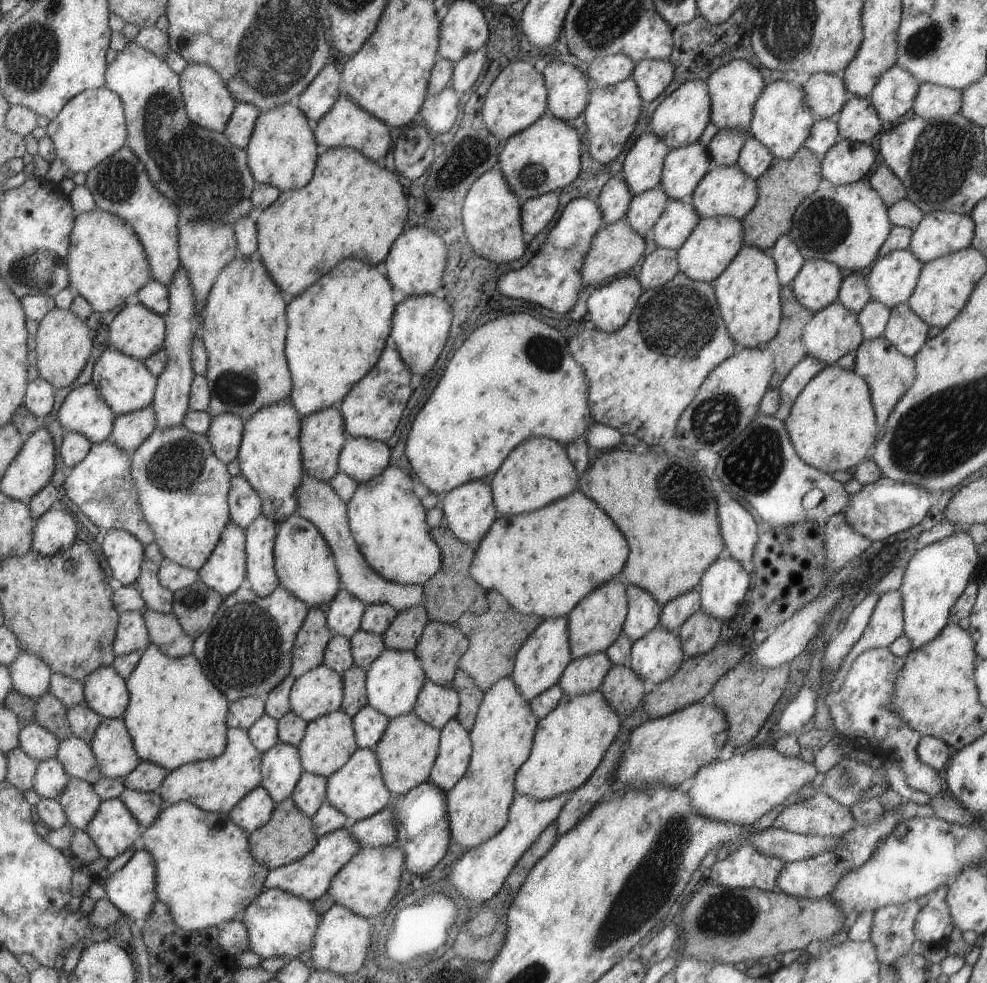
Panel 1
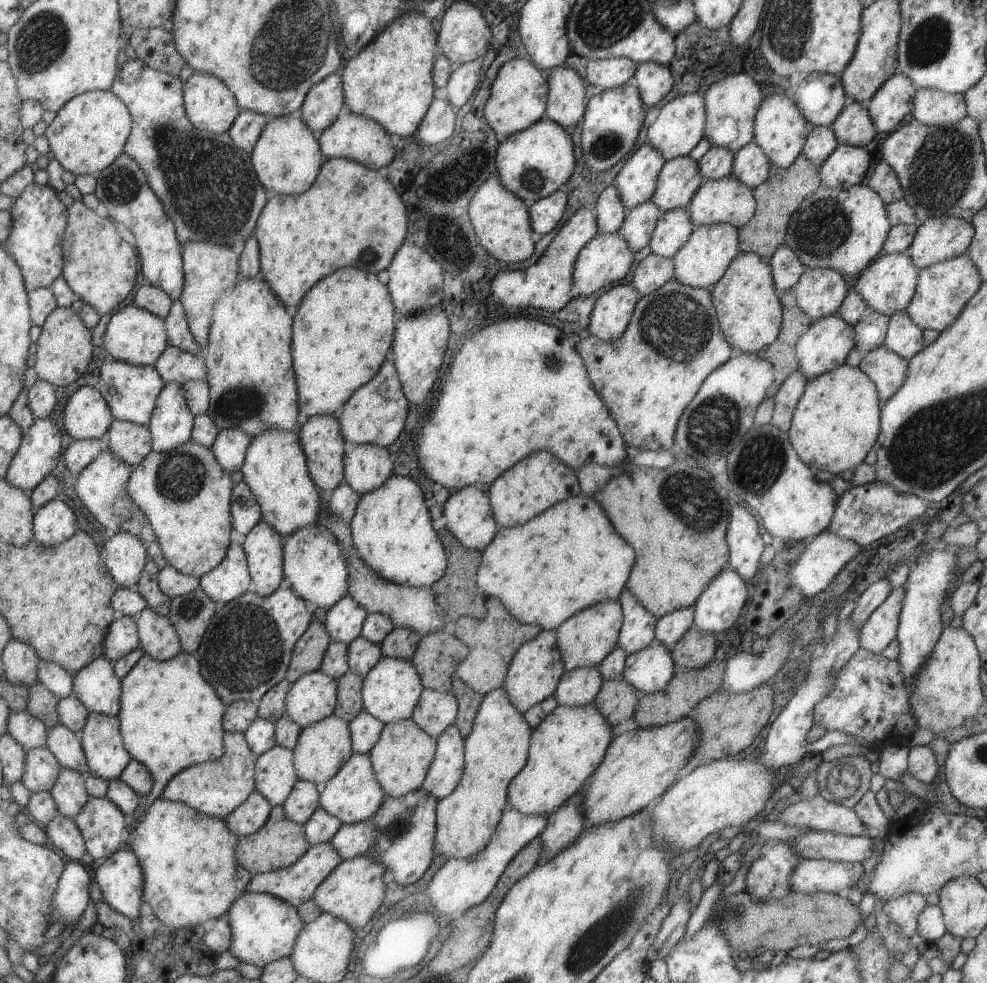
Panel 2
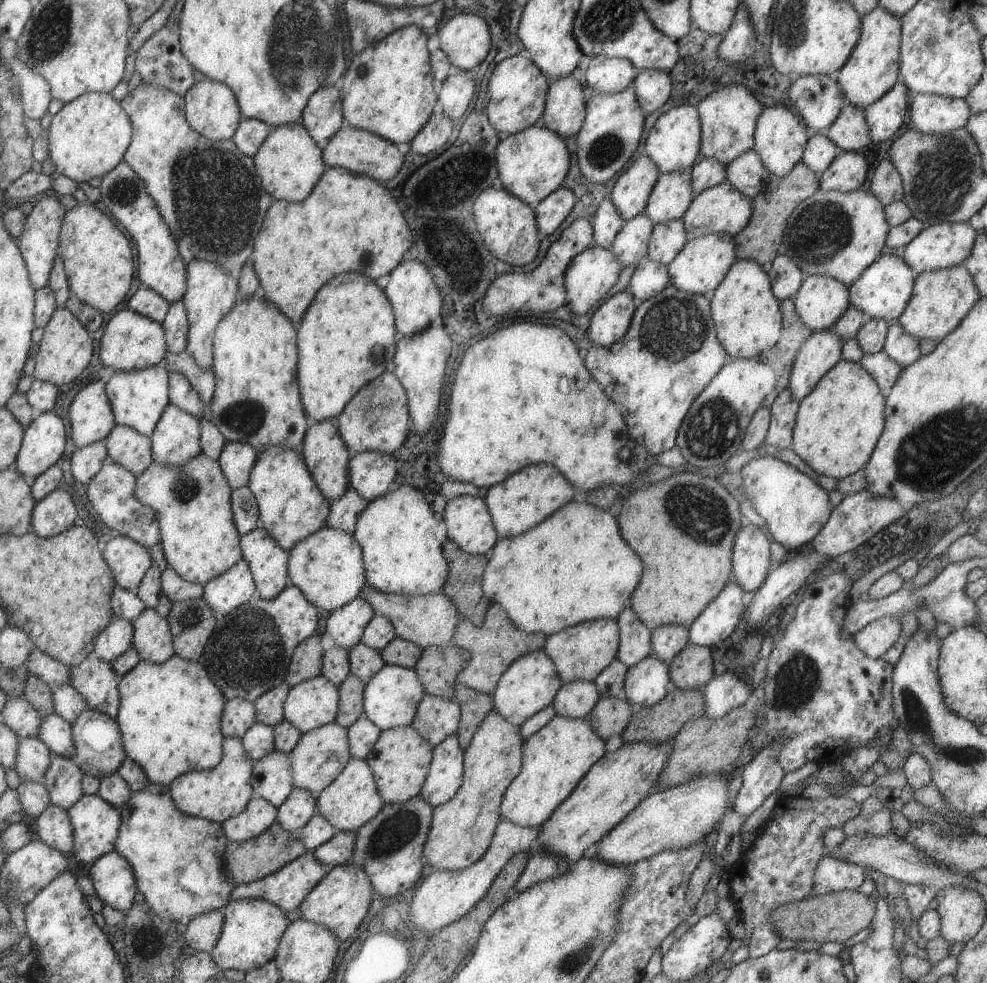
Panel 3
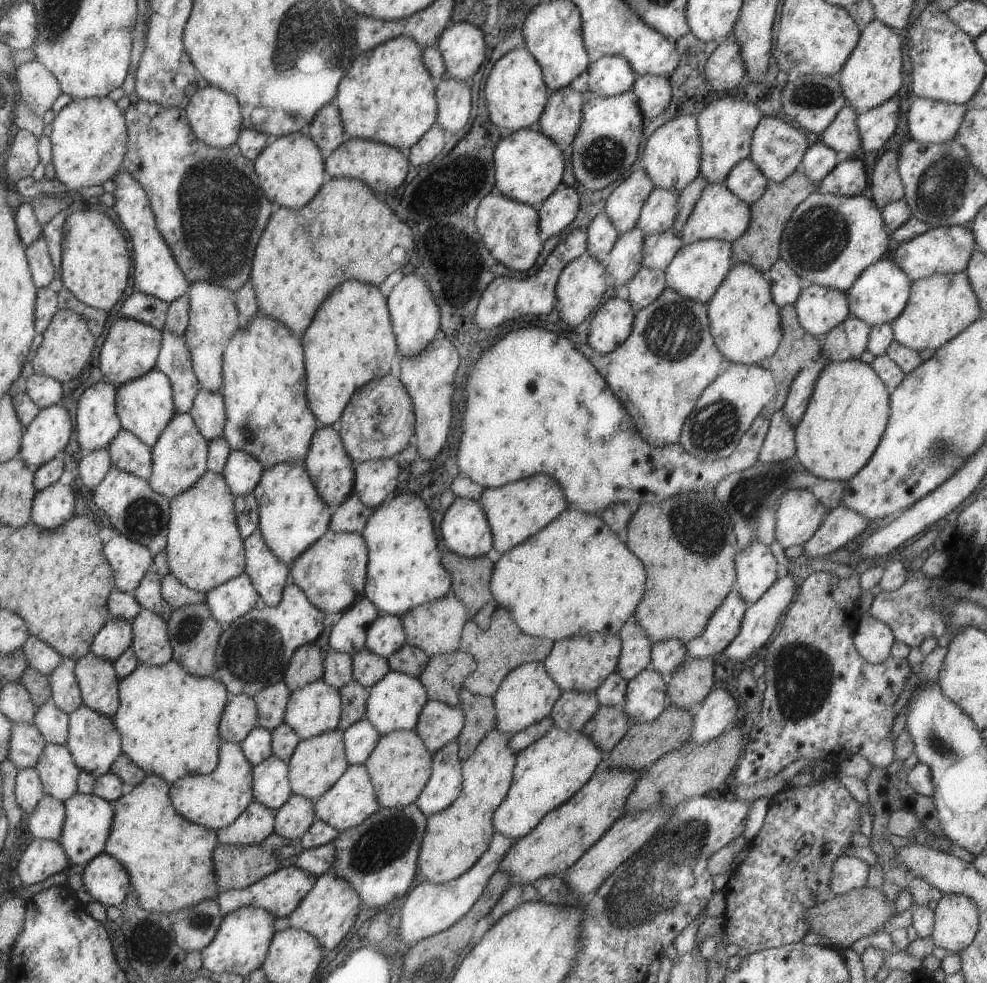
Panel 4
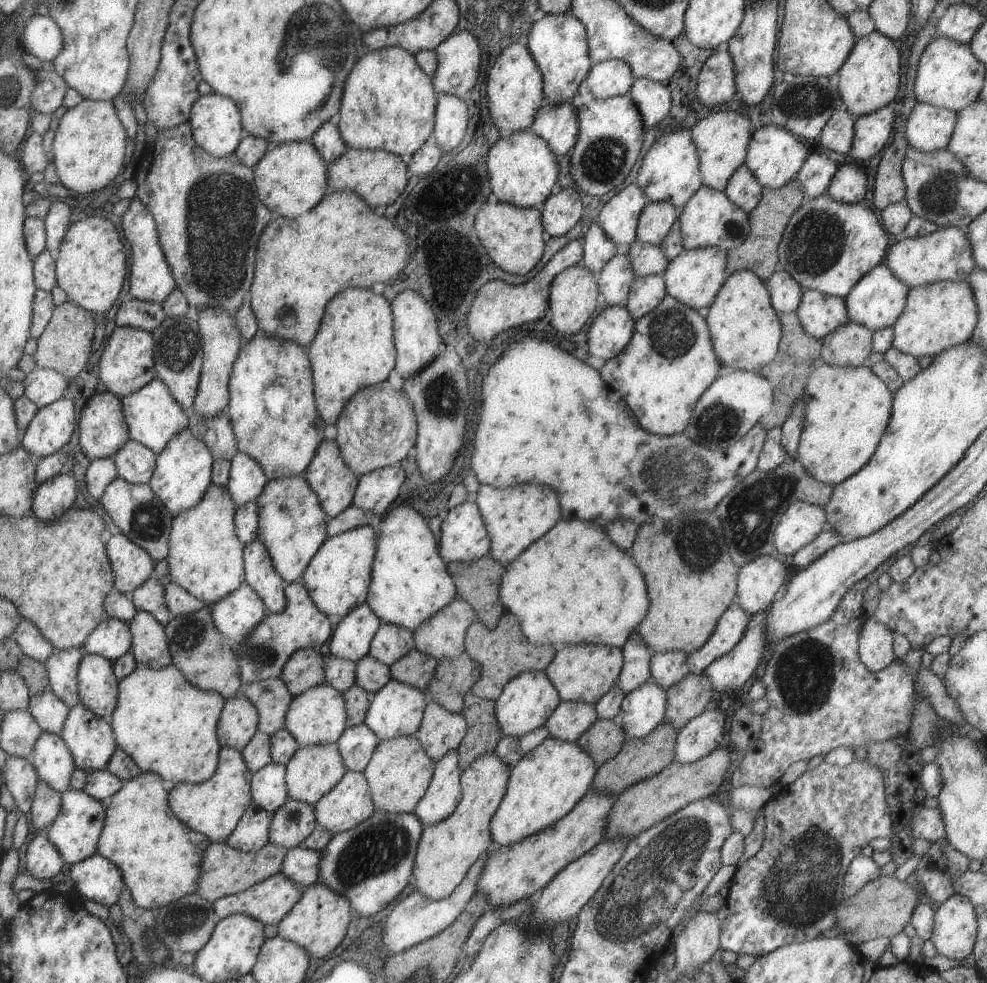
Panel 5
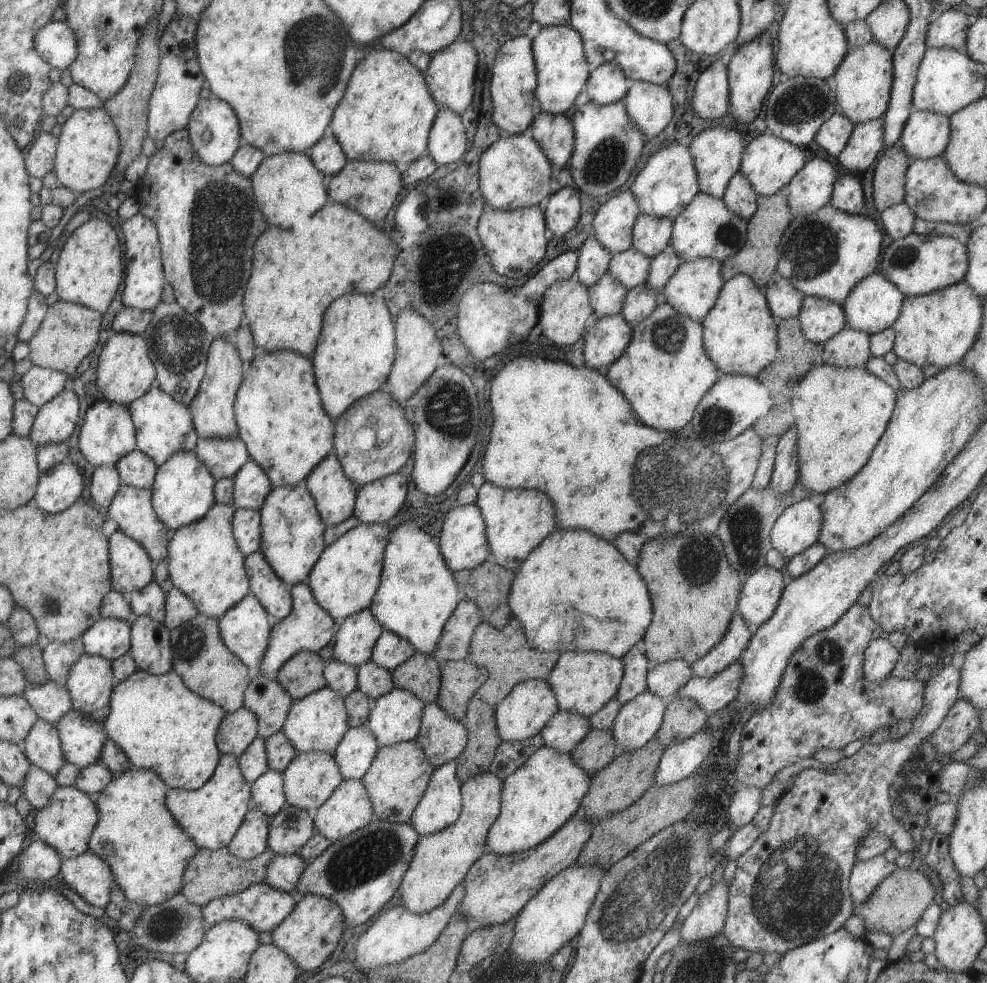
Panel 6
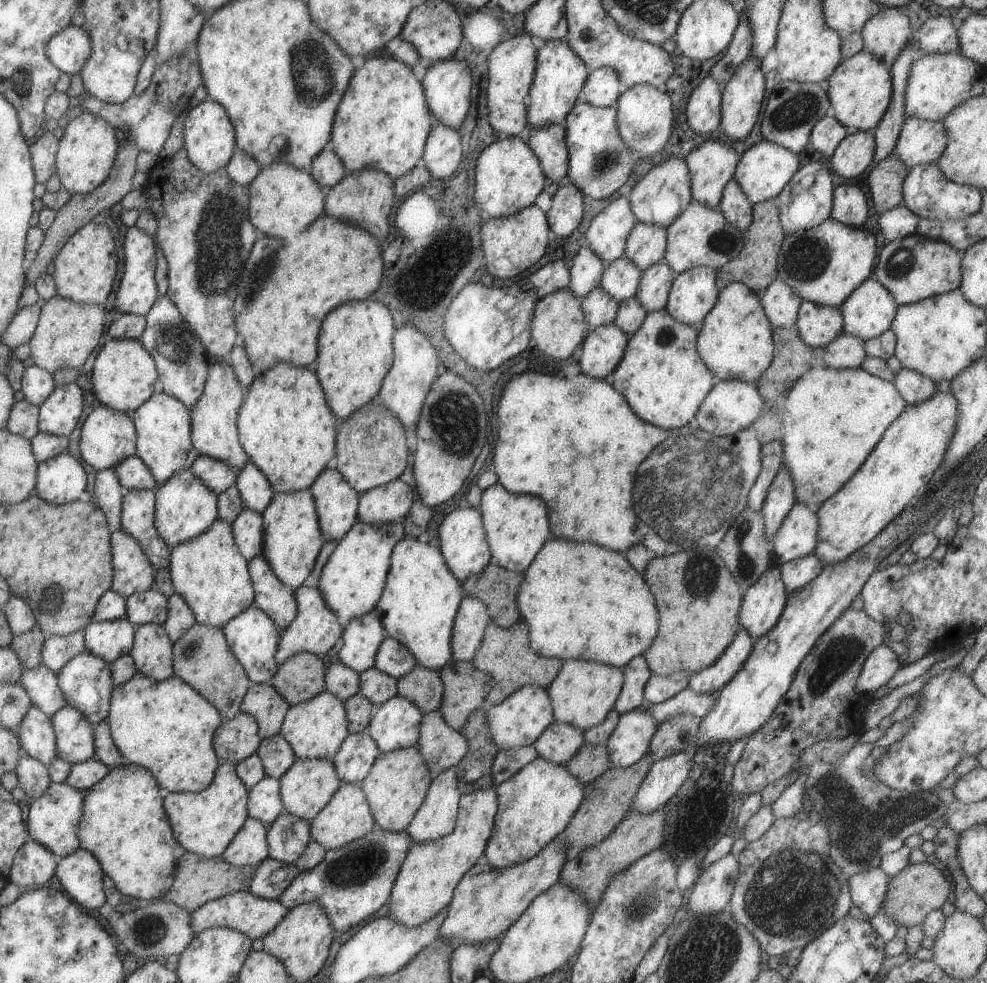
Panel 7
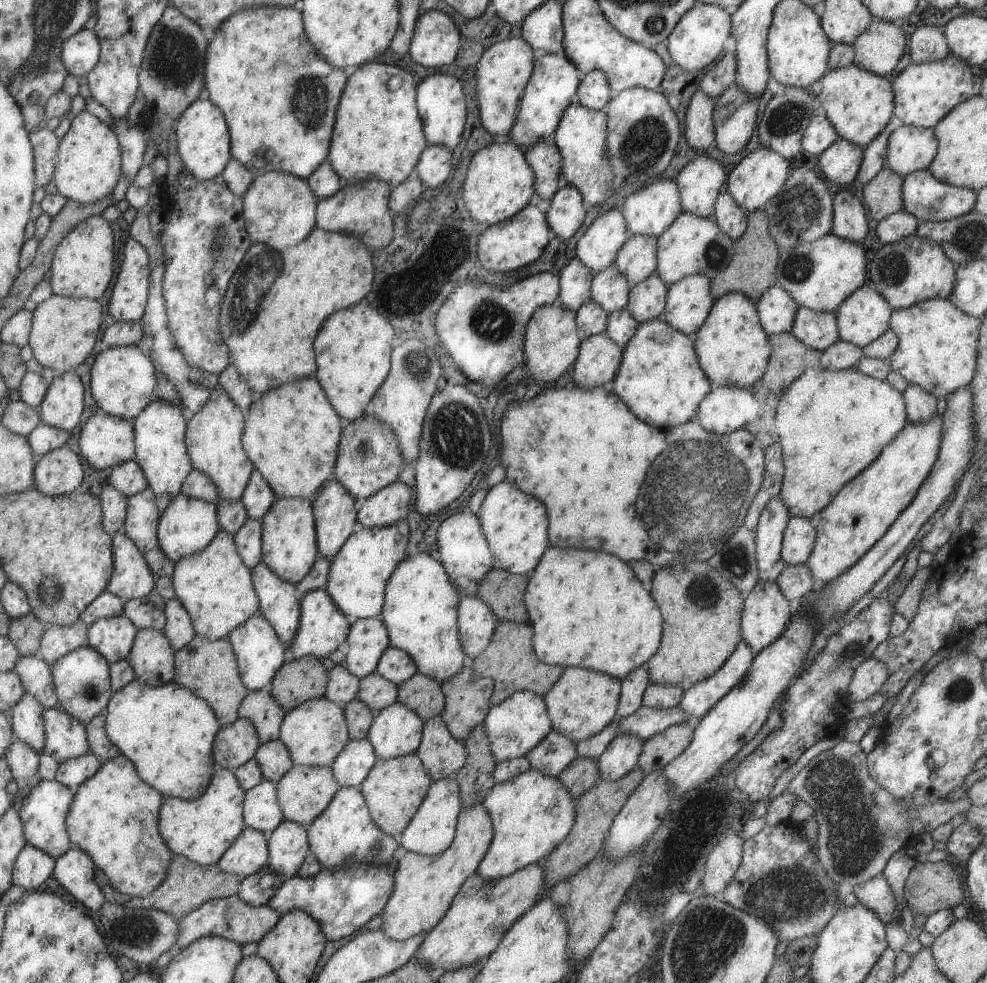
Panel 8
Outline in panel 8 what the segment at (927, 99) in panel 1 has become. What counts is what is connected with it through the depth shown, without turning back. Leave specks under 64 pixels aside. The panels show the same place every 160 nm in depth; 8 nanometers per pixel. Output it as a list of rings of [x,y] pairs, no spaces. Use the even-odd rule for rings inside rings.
[[[903,125],[890,132],[884,166],[904,177],[926,169],[937,149],[932,127]]]

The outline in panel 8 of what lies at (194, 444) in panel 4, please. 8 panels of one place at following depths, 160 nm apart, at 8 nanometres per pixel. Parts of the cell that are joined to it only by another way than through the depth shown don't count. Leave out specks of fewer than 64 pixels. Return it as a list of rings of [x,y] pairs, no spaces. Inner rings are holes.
[[[179,492],[160,512],[156,526],[158,545],[170,561],[175,564],[180,558],[202,551],[211,542],[220,529],[216,519],[216,505]]]

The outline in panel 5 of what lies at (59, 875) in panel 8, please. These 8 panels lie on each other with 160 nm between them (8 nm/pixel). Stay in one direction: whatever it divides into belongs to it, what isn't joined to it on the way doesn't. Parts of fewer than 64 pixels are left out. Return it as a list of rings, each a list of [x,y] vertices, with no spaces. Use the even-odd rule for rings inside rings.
[[[99,854],[71,864],[69,876],[78,896],[107,907],[118,903],[119,892],[124,889],[117,866]]]

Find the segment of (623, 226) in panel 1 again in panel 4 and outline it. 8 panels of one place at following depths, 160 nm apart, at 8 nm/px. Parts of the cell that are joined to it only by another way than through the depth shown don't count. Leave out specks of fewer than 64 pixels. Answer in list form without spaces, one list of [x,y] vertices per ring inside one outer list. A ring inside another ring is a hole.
[[[586,251],[575,260],[571,260],[561,270],[555,284],[554,294],[557,302],[555,310],[563,318],[563,322],[567,322],[571,326],[581,324],[593,312],[593,308],[597,308],[597,304],[601,302],[601,297],[609,286],[609,279],[605,274],[604,266],[605,263],[597,262]]]

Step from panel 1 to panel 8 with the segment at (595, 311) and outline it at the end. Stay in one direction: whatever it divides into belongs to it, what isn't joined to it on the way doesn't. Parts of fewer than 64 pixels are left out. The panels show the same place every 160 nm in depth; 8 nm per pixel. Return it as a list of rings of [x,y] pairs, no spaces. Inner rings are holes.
[[[605,331],[582,338],[574,360],[574,384],[584,389],[611,382],[622,359],[622,349]]]

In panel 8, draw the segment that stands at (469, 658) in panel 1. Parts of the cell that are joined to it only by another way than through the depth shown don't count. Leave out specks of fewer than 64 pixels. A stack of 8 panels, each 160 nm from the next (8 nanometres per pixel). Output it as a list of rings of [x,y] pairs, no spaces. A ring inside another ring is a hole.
[[[498,622],[487,648],[469,661],[475,674],[490,678],[494,682],[494,689],[490,696],[491,706],[498,705],[517,691],[531,691],[543,697],[562,674],[563,668],[559,665],[542,663],[535,656],[531,642],[532,636],[533,627],[529,622]]]

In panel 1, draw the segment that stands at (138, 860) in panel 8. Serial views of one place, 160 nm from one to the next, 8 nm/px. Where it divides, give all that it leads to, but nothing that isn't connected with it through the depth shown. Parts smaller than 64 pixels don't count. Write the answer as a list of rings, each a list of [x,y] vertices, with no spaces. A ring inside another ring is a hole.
[[[186,801],[164,806],[155,822],[140,832],[138,847],[151,856],[155,868],[155,898],[167,906],[167,914],[175,926],[187,932],[218,927],[225,921],[240,921],[243,908],[264,890],[263,880],[268,870],[251,858],[247,835],[233,824],[227,813],[203,811]]]

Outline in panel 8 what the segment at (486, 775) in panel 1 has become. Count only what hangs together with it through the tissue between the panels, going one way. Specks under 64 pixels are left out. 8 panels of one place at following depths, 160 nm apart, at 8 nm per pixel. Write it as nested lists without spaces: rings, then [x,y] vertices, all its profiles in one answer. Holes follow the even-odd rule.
[[[482,803],[462,806],[457,815],[453,840],[437,856],[405,852],[395,861],[394,887],[385,903],[382,925],[388,939],[402,941],[417,933],[427,932],[447,912],[452,898],[463,881],[476,872],[492,841],[492,822]]]

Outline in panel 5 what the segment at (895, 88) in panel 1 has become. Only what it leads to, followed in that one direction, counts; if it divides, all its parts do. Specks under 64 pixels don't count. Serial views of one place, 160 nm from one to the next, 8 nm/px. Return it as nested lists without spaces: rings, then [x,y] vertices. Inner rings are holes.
[[[890,104],[856,118],[849,156],[857,161],[865,161],[877,154],[889,142],[895,113],[896,106]]]

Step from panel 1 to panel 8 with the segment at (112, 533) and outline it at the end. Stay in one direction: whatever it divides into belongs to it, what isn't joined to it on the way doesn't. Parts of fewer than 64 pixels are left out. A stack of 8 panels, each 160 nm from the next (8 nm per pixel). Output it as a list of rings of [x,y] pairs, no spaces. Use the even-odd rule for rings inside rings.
[[[123,530],[111,537],[113,570],[106,590],[124,601],[151,593],[155,578],[143,554]]]

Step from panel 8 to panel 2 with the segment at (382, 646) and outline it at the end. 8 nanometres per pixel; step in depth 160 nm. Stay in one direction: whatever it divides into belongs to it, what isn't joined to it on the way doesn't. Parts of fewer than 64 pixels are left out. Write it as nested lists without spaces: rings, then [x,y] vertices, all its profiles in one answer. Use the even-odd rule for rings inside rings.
[[[343,596],[326,610],[324,627],[333,641],[349,644],[360,635],[360,628],[368,613],[353,598]]]

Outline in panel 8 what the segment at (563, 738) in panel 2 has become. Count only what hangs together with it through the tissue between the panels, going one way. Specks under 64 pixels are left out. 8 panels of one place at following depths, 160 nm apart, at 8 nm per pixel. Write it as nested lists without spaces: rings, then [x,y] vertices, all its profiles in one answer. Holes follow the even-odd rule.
[[[530,768],[513,779],[495,783],[482,805],[489,813],[493,834],[476,872],[484,879],[495,880],[525,865],[539,862],[549,854],[573,826],[576,801],[558,777]]]

